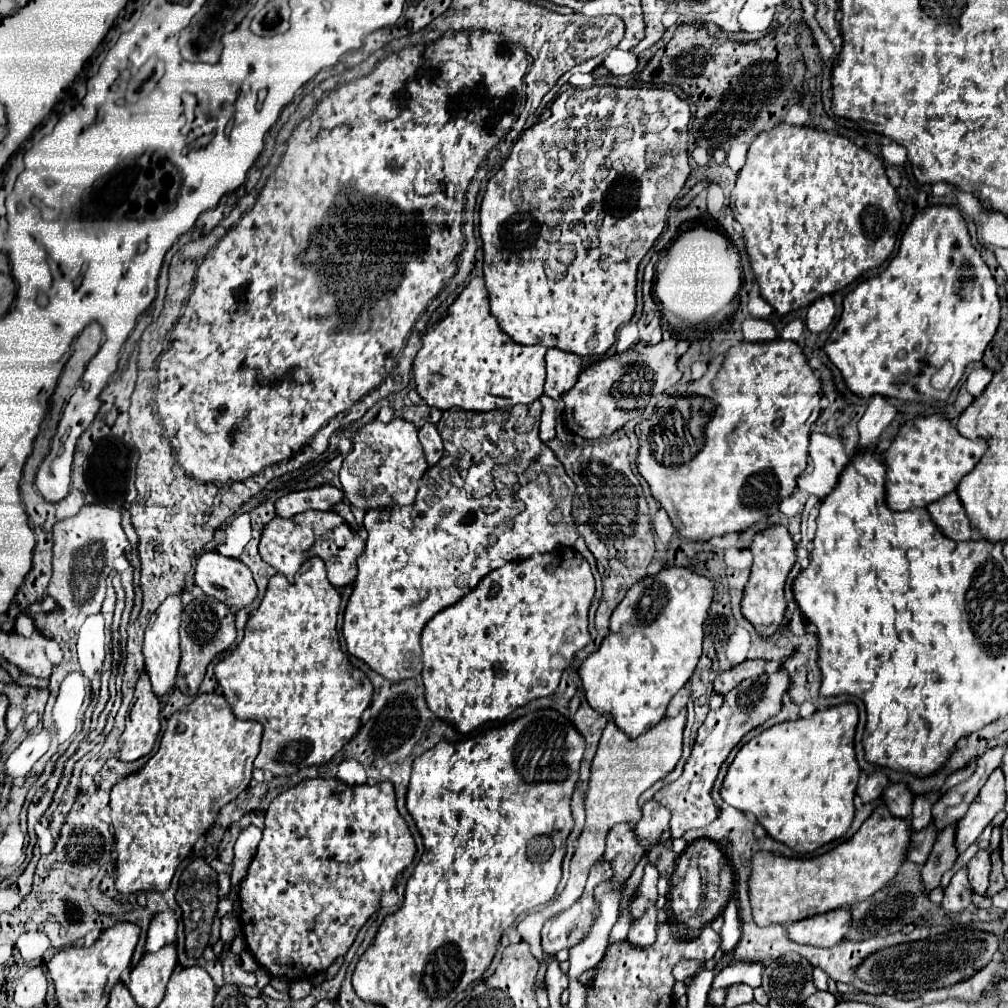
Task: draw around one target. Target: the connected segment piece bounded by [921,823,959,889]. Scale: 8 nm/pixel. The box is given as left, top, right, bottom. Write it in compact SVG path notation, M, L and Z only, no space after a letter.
M951 823L939 833L937 843L921 871L921 877L923 877L927 889L935 889L941 885L943 873L953 867L957 855L959 853L955 849L955 823Z

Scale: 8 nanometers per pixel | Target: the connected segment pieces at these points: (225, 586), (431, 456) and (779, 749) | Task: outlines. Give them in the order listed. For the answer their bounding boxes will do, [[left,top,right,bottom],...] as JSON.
[[195,551,257,613],[419,425,443,465],[721,703,861,853]]

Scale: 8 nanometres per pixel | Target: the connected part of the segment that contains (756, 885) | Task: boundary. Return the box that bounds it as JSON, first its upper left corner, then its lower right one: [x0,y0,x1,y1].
[749,805,911,925]

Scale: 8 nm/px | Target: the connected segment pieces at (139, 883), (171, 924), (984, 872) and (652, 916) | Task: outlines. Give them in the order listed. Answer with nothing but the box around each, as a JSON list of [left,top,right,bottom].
[[111,693,263,893],[145,909,179,953],[969,851,991,895],[627,903,657,947]]

